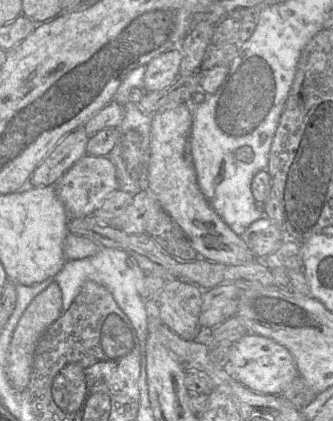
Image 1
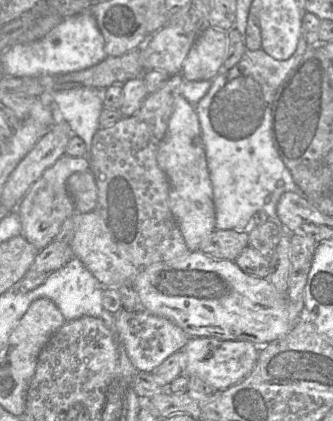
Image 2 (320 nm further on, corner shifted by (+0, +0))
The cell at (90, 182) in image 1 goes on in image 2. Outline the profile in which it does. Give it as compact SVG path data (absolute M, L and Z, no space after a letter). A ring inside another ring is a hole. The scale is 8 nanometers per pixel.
M62 156L51 167L46 169L42 176L31 186L29 191L18 203L15 210L22 225L22 236L38 251L50 244L64 223L76 213L74 201L67 189L67 179L74 173L89 170L86 157Z

